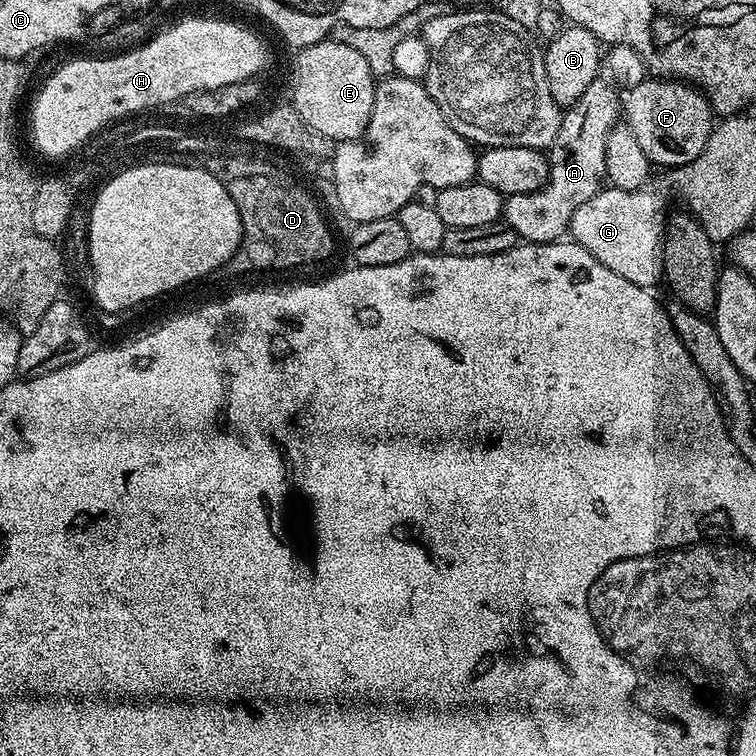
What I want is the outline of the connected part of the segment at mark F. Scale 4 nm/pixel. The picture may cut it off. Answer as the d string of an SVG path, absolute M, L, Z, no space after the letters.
M645 78L638 86L627 89L622 100L623 123L628 124L630 130L634 130L638 143L642 145L642 151L646 153L649 162L653 165L664 164L660 166L665 169L681 168L686 162L694 162L694 158L702 154L714 127L712 119L714 119L714 113L707 96L701 89L682 80Z

